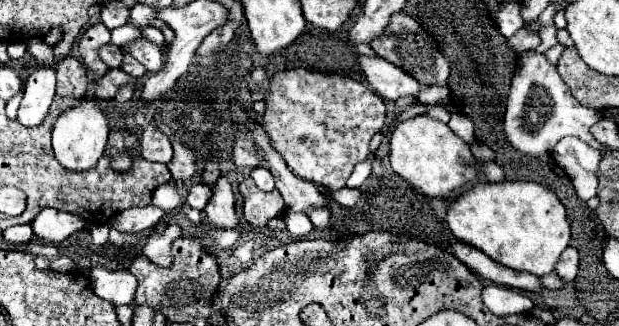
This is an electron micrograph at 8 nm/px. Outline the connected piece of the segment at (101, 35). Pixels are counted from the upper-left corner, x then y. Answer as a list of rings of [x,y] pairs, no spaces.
[[[103,23],[91,25],[81,35],[81,41],[79,41],[79,53],[81,53],[85,67],[91,69],[97,77],[103,77],[105,73],[109,73],[109,67],[99,57],[99,49],[107,45],[107,41],[111,41],[111,31]]]

